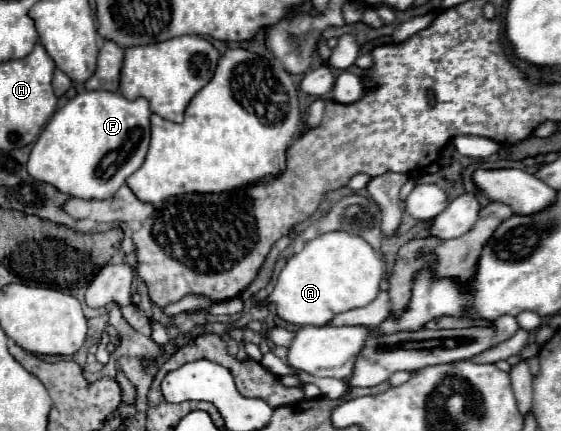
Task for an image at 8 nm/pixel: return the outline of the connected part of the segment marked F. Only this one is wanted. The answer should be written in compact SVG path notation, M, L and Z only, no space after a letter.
M83 91L57 109L31 149L27 171L37 181L53 183L59 191L79 199L109 199L135 173L149 147L147 99L125 99L111 91Z

